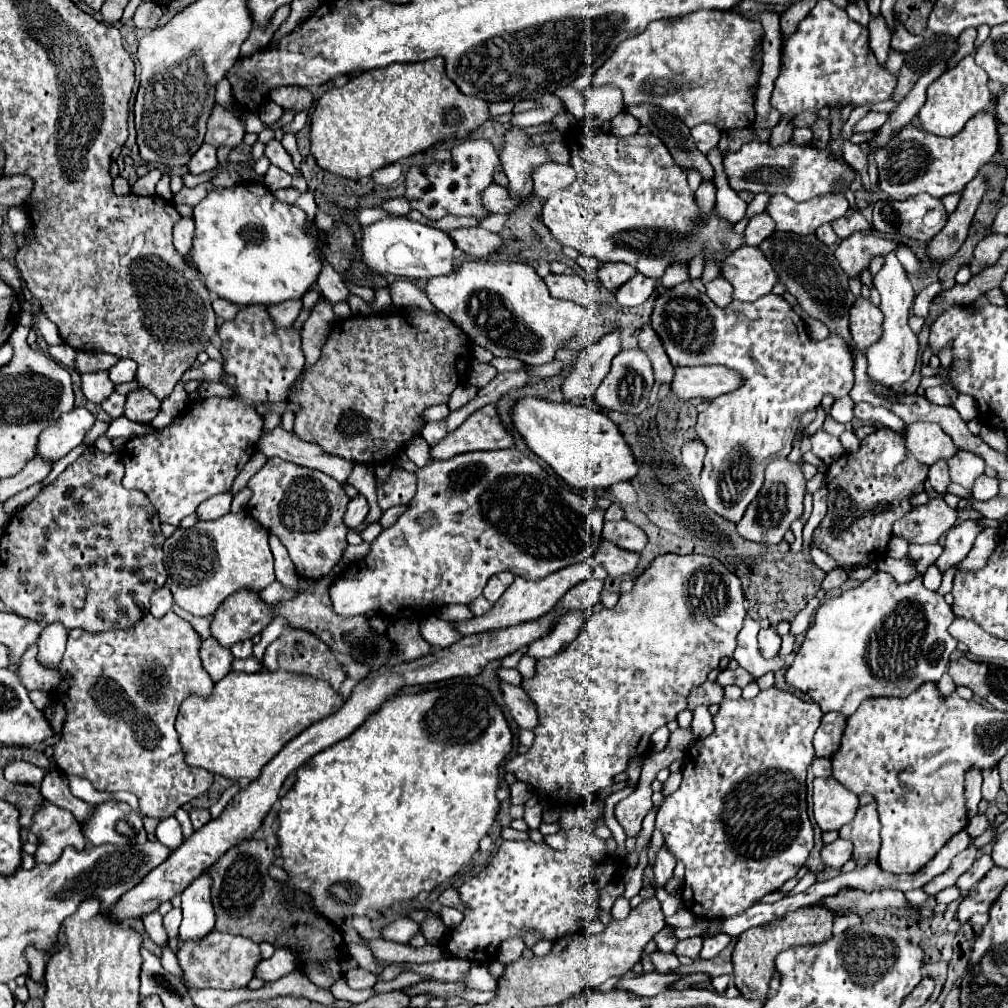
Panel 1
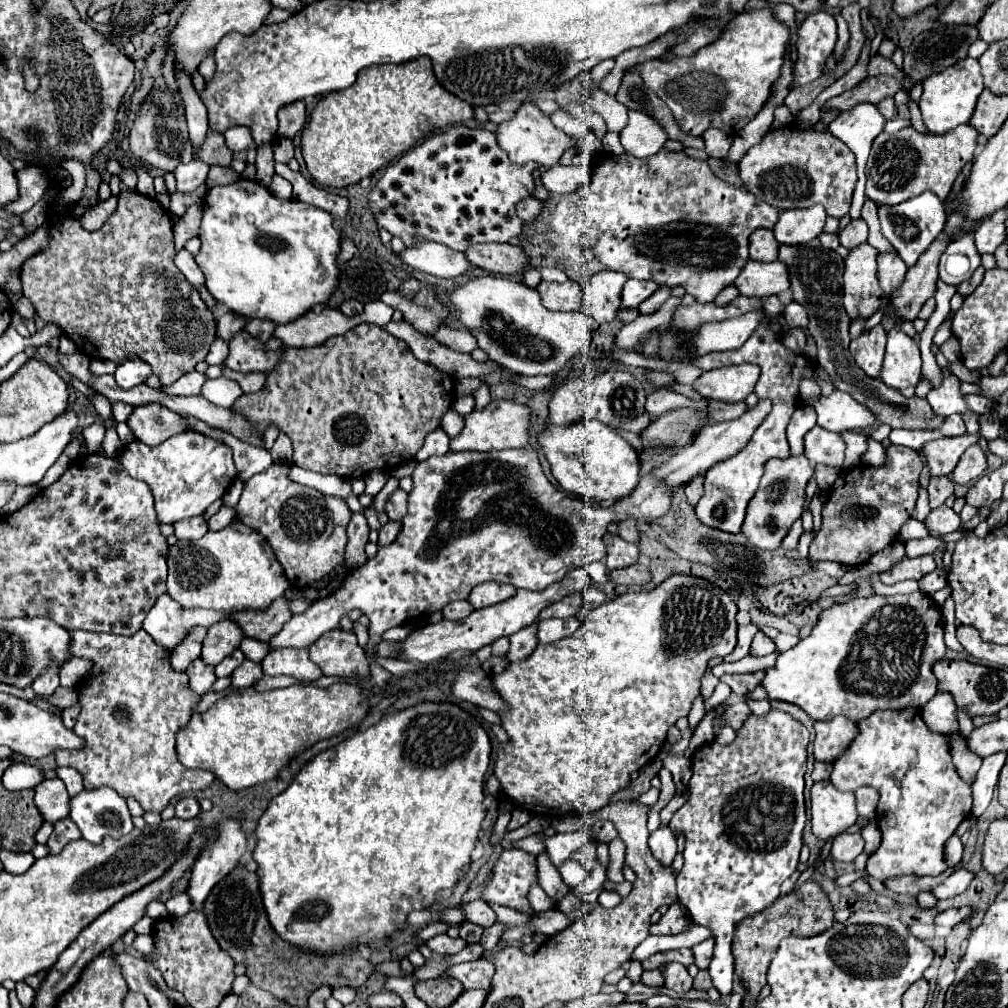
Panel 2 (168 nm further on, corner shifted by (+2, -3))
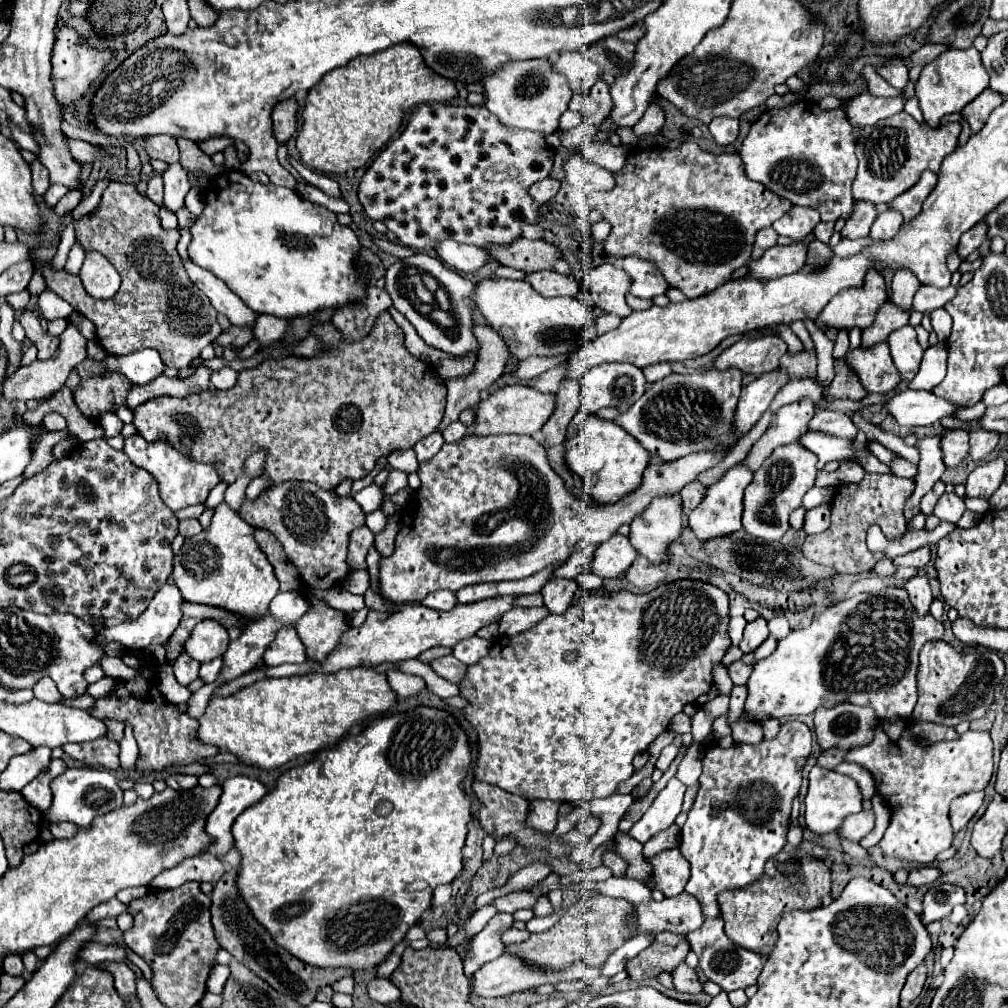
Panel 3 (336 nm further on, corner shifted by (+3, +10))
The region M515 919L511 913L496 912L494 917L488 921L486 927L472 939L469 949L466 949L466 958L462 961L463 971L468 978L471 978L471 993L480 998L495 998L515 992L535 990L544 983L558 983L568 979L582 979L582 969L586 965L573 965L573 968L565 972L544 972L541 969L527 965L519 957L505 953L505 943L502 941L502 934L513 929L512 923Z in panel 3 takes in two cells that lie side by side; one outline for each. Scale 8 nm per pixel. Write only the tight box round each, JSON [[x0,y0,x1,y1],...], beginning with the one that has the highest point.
[[462,912,515,978],[471,953,586,998]]

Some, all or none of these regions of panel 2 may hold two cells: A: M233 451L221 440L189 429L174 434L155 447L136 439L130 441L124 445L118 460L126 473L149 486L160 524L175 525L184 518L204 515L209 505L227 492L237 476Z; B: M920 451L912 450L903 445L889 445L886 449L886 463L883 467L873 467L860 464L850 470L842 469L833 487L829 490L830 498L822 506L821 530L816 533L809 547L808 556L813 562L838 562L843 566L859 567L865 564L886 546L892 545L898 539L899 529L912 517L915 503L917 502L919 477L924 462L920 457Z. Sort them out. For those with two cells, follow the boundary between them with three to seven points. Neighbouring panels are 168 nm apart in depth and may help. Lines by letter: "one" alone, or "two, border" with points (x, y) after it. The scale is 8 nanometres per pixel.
A: one
B: one

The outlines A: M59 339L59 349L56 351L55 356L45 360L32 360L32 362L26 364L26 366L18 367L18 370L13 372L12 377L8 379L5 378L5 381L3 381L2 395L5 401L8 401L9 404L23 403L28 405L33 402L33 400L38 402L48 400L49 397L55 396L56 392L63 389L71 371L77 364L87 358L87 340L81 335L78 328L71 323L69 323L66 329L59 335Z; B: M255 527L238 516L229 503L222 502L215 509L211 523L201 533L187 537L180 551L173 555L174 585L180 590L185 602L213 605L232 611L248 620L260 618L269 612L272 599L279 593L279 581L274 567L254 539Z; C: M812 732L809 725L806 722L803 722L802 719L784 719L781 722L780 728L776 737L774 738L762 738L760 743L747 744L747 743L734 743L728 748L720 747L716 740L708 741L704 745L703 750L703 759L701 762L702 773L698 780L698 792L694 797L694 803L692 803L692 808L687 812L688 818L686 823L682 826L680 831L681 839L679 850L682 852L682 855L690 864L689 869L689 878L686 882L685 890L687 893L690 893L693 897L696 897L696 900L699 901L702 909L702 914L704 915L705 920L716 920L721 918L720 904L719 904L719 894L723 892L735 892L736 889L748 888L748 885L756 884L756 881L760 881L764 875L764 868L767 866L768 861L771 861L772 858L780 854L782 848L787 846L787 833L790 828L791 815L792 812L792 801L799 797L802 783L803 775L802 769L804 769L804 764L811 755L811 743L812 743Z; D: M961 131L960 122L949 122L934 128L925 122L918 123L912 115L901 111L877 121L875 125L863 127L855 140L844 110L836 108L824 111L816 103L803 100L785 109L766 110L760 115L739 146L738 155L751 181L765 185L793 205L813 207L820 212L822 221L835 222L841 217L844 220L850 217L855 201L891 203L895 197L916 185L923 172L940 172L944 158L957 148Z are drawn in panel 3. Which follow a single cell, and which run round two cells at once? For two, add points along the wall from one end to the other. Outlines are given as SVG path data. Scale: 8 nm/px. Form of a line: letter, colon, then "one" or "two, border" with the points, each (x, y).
A: one
B: one
C: one
D: two, border (855, 140), (854, 151), (858, 162), (850, 187), (855, 200)

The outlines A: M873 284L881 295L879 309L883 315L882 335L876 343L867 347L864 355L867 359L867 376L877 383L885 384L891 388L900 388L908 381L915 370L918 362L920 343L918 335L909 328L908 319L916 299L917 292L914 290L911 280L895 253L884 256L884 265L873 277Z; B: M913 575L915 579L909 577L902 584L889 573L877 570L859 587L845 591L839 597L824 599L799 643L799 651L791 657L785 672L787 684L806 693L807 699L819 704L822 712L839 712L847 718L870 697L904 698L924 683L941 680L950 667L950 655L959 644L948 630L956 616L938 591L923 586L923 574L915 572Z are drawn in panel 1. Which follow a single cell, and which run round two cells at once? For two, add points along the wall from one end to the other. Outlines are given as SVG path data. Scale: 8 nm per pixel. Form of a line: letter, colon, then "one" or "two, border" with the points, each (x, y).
A: one
B: one

